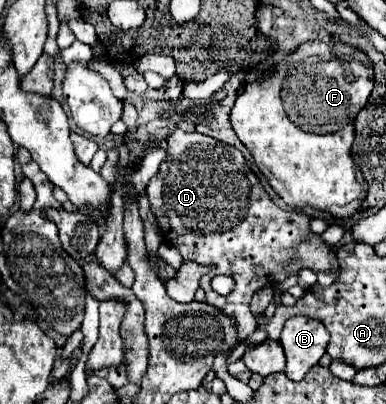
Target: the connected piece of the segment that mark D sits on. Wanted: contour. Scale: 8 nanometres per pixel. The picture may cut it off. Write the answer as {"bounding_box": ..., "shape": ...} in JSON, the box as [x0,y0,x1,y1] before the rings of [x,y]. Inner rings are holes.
{"bounding_box":[147,129,339,337],"shape":[[[175,129],[175,131],[169,133],[169,137],[167,137],[167,149],[165,149],[165,151],[167,151],[167,157],[163,159],[165,163],[161,163],[157,175],[151,179],[151,183],[149,183],[149,187],[147,187],[147,197],[149,197],[149,203],[151,203],[151,211],[153,211],[155,219],[157,219],[157,225],[159,225],[159,229],[161,229],[163,237],[165,237],[167,241],[171,241],[173,245],[177,243],[175,247],[181,251],[183,259],[187,259],[187,261],[195,261],[195,263],[199,263],[199,265],[207,265],[207,267],[211,267],[211,271],[201,279],[201,287],[205,289],[207,303],[211,303],[211,305],[215,305],[217,309],[221,309],[223,313],[235,317],[235,321],[237,321],[237,329],[239,329],[239,335],[245,337],[245,335],[251,335],[251,333],[257,329],[257,321],[255,321],[255,317],[253,317],[251,311],[249,311],[251,297],[253,297],[253,293],[255,293],[257,289],[261,289],[261,287],[265,287],[265,285],[275,287],[275,285],[279,285],[279,283],[285,279],[287,273],[291,273],[291,271],[301,271],[301,269],[305,269],[305,267],[313,269],[315,273],[317,273],[317,271],[339,271],[337,255],[335,255],[333,247],[325,245],[325,243],[321,241],[319,235],[315,235],[315,233],[309,231],[309,217],[307,217],[305,213],[301,213],[301,211],[285,211],[285,209],[279,209],[279,207],[269,199],[269,195],[265,193],[263,185],[259,183],[259,179],[255,177],[255,173],[253,173],[253,171],[249,169],[249,165],[245,163],[245,157],[243,157],[241,151],[237,151],[235,147],[225,145],[225,143],[213,139],[213,137],[201,135],[201,133],[187,133],[187,131],[181,131],[181,129]],[[215,275],[229,275],[229,277],[235,279],[235,289],[233,289],[227,297],[221,297],[221,295],[217,295],[217,293],[211,289],[211,279],[213,279]]]}

